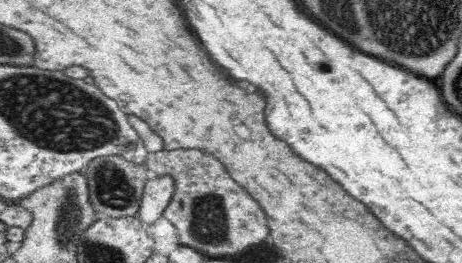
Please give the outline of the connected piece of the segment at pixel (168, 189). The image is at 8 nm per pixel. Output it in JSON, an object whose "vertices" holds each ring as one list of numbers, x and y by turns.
{"vertices":[[160,175,145,179,145,188,140,203,139,218,144,224,155,223,163,217,175,192,175,179,171,175]]}

